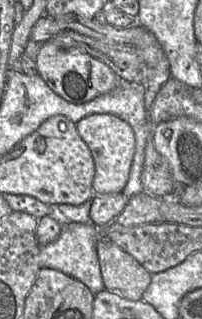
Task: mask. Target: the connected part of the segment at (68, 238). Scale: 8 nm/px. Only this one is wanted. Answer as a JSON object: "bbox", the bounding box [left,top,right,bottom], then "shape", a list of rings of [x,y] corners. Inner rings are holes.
{"bbox":[39,222,104,295],"shape":[[[68,222],[61,227],[59,237],[52,243],[40,247],[39,267],[51,268],[82,282],[96,295],[104,289],[100,264],[97,255],[99,228],[93,223]]]}

